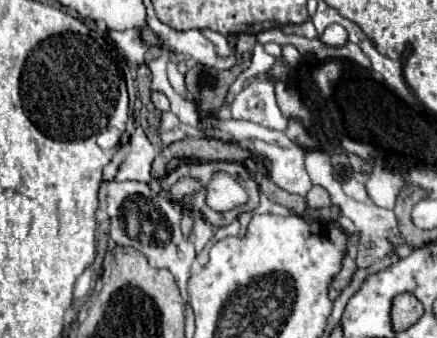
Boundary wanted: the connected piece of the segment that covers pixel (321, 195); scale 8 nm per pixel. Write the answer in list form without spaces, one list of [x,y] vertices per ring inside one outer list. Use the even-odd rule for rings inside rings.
[[[313,186],[307,194],[307,206],[309,208],[329,208],[331,206],[331,198],[329,198],[329,192],[319,188],[319,186]]]

